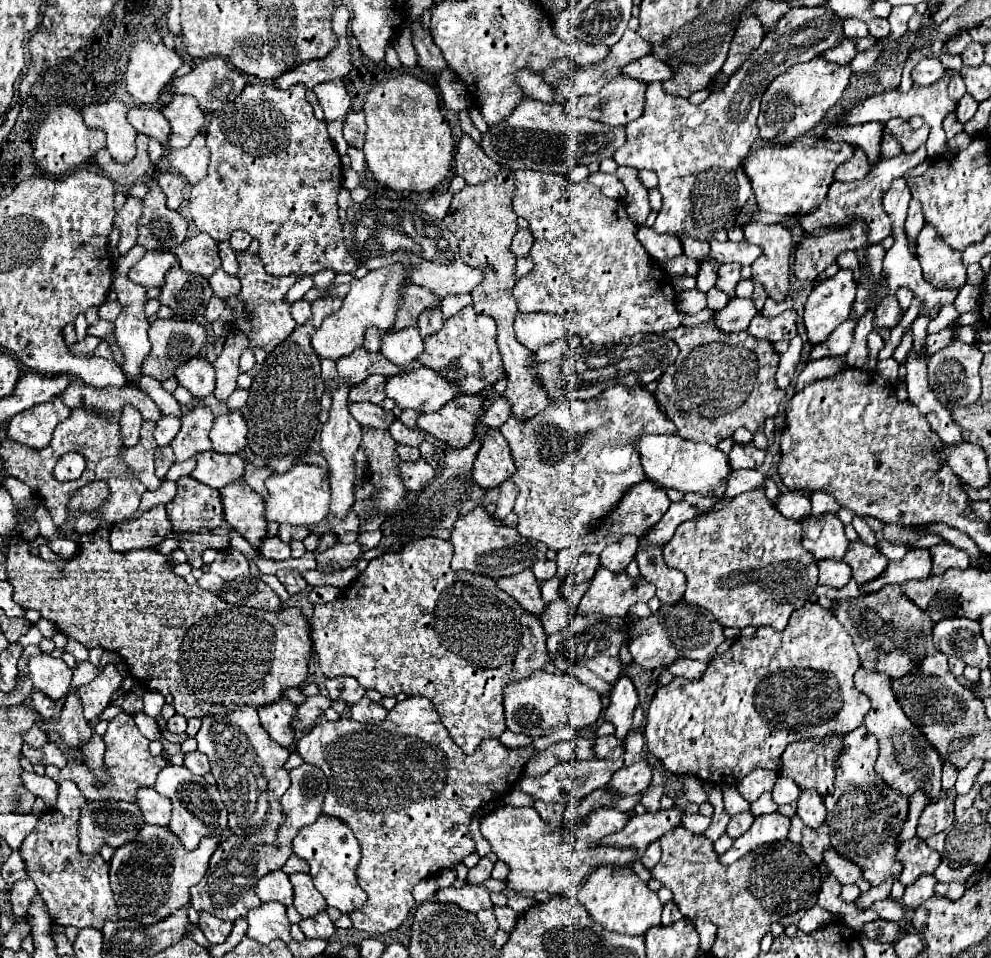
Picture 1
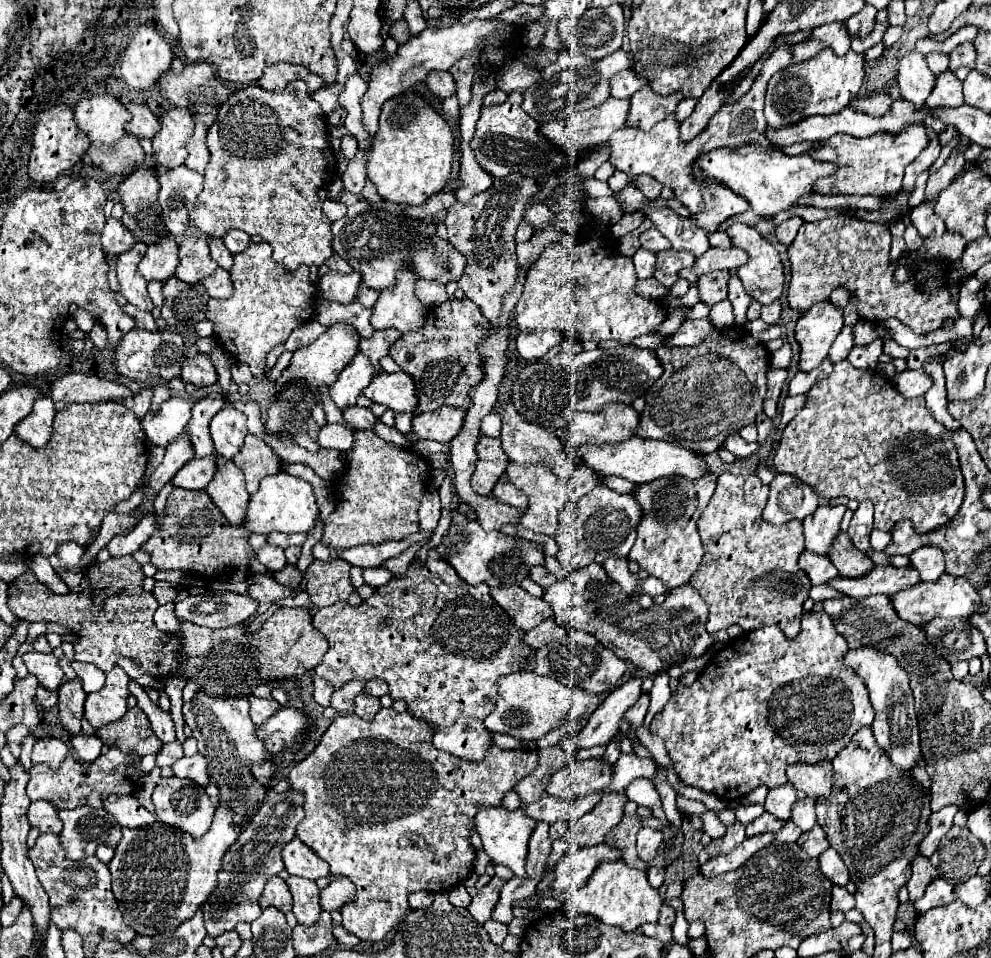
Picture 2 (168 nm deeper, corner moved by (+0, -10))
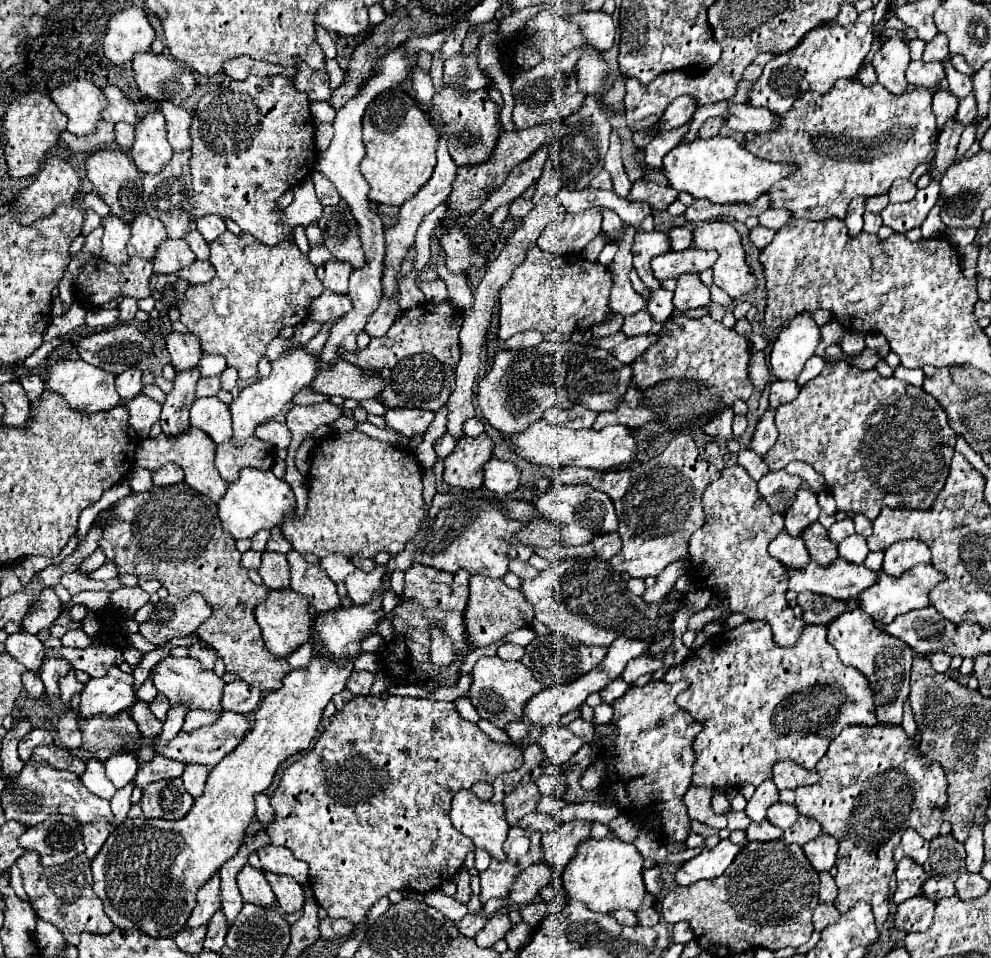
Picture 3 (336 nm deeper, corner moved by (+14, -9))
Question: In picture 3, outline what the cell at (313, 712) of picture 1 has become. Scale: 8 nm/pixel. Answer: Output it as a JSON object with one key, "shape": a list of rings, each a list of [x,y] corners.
{"shape":[[[224,712],[222,718],[218,722],[214,722],[212,726],[202,726],[194,732],[178,732],[178,736],[174,736],[170,742],[158,742],[158,738],[154,740],[146,740],[144,736],[140,738],[130,738],[130,746],[126,748],[126,752],[138,756],[138,752],[144,746],[154,746],[154,752],[170,758],[170,760],[178,760],[178,762],[194,762],[194,764],[204,764],[208,768],[214,768],[226,754],[234,752],[236,746],[242,742],[242,738],[246,736],[246,732],[250,730],[250,722],[242,716],[242,714],[234,714],[234,712]]]}

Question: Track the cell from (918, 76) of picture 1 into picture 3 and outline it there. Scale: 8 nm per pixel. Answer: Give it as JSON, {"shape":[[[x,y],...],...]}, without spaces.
{"shape":[[[890,38],[884,42],[884,46],[874,54],[872,66],[878,76],[878,84],[882,84],[886,90],[894,94],[906,92],[906,66],[910,62],[908,46],[900,38]]]}

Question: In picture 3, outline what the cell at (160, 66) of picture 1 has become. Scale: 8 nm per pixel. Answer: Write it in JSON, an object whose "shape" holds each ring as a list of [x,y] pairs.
{"shape":[[[128,6],[110,16],[104,54],[116,66],[128,66],[136,52],[150,50],[154,40],[154,28],[150,26],[146,12],[138,6]]]}

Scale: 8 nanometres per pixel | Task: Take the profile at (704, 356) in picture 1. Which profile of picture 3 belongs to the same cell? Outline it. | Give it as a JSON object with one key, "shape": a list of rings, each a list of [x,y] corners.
{"shape":[[[674,314],[670,318],[658,336],[658,342],[646,348],[630,366],[634,370],[632,386],[628,386],[626,394],[622,396],[622,402],[610,412],[598,414],[598,420],[594,422],[594,430],[600,430],[608,424],[622,424],[628,428],[640,428],[640,430],[654,430],[654,432],[692,432],[694,428],[704,428],[716,416],[724,410],[724,406],[732,406],[736,398],[748,400],[754,392],[754,384],[748,378],[748,362],[750,362],[750,344],[746,338],[740,338],[734,330],[728,330],[722,326],[722,322],[712,320],[710,316],[692,320],[682,314]]]}

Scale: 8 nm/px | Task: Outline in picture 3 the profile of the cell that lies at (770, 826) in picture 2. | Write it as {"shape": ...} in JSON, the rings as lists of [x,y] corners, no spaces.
{"shape":[[[762,820],[758,824],[750,824],[748,828],[748,840],[760,840],[760,842],[770,842],[770,840],[778,840],[782,838],[782,830],[772,826],[768,820]]]}

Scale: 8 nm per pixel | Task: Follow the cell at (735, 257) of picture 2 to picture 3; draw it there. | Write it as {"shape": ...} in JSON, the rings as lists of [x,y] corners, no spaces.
{"shape":[[[688,248],[682,252],[666,252],[660,254],[658,258],[652,258],[650,266],[652,266],[652,274],[658,280],[668,280],[668,278],[678,278],[686,272],[704,272],[708,270],[708,266],[714,266],[714,262],[718,260],[718,252],[714,250],[696,250],[696,248]]]}

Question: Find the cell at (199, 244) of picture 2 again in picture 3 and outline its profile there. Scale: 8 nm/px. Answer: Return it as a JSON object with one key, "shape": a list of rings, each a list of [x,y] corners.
{"shape":[[[166,240],[158,246],[158,254],[154,256],[154,272],[158,274],[174,274],[180,268],[192,264],[194,252],[186,244],[186,240]]]}

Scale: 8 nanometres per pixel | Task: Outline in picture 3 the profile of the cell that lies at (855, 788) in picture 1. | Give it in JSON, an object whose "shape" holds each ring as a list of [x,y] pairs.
{"shape":[[[878,724],[878,726],[846,726],[846,730],[842,730],[842,734],[838,738],[834,738],[834,742],[830,744],[828,752],[824,754],[824,758],[818,762],[816,766],[816,772],[820,774],[820,782],[814,784],[814,786],[802,786],[796,790],[796,808],[800,814],[804,816],[812,816],[816,822],[820,822],[822,826],[822,832],[826,834],[832,834],[840,848],[838,848],[838,856],[836,856],[836,886],[838,886],[838,896],[834,900],[834,906],[838,908],[838,912],[848,912],[856,902],[864,900],[872,906],[874,910],[874,916],[876,916],[876,926],[882,928],[882,924],[886,922],[888,918],[888,882],[890,882],[890,876],[896,872],[896,864],[894,864],[894,858],[892,858],[892,852],[894,848],[898,846],[900,838],[902,838],[902,832],[906,828],[914,828],[920,832],[920,836],[928,838],[928,840],[934,840],[940,836],[940,826],[944,822],[942,818],[942,812],[946,808],[946,790],[948,790],[948,782],[946,782],[946,774],[942,770],[942,766],[938,766],[938,762],[932,762],[932,760],[926,760],[922,758],[920,750],[918,750],[918,744],[908,738],[908,734],[904,732],[902,726],[886,726],[886,724]]]}

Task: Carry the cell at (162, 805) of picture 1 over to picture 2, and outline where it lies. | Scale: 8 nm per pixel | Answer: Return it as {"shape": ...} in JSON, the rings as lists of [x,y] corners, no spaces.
{"shape":[[[108,795],[104,797],[104,809],[110,811],[116,817],[116,821],[128,829],[140,829],[156,821],[156,817],[148,809],[144,809],[134,795]]]}

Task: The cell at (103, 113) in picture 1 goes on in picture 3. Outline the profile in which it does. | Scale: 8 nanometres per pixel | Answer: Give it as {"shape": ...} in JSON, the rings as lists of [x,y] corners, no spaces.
{"shape":[[[74,80],[62,84],[50,92],[54,104],[68,116],[68,130],[78,136],[92,134],[96,130],[100,110],[106,108],[106,98],[100,88],[90,80]]]}

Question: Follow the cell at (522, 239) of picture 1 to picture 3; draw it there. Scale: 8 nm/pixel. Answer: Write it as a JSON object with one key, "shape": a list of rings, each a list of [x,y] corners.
{"shape":[[[520,196],[520,198],[516,198],[516,200],[510,204],[510,216],[512,216],[512,218],[524,218],[532,208],[534,208],[534,202]]]}

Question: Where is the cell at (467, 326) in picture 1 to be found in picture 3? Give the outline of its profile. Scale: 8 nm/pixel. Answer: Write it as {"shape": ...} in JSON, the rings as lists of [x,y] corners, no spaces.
{"shape":[[[424,302],[416,308],[402,312],[400,318],[390,326],[386,336],[372,338],[368,348],[354,354],[342,354],[342,358],[350,360],[366,374],[378,372],[380,378],[384,378],[382,394],[378,394],[376,400],[382,402],[386,408],[404,406],[434,412],[448,402],[448,396],[454,390],[454,370],[460,358],[460,326],[462,312],[456,306],[448,302]]]}

